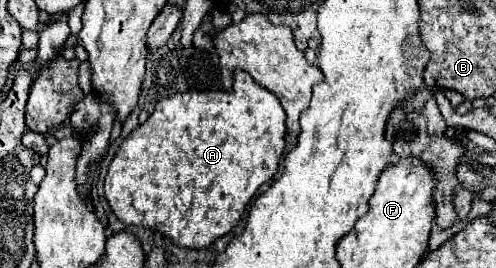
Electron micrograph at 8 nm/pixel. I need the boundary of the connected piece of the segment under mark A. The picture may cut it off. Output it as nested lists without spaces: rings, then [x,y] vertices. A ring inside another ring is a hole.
[[[237,71],[233,75],[233,89],[231,91],[187,91],[187,93],[177,93],[173,97],[165,97],[155,105],[155,111],[149,115],[149,119],[143,125],[139,125],[135,131],[131,131],[127,139],[123,139],[119,151],[115,153],[115,157],[109,165],[107,177],[105,177],[105,197],[107,197],[113,213],[125,225],[141,225],[151,231],[161,231],[165,237],[169,237],[179,247],[191,247],[191,249],[209,247],[213,241],[217,241],[219,237],[229,233],[239,223],[241,215],[245,213],[247,205],[255,197],[257,189],[263,183],[267,183],[269,179],[273,179],[273,175],[277,173],[279,159],[285,151],[285,131],[287,131],[285,111],[283,111],[279,99],[275,99],[275,95],[271,95],[271,91],[267,91],[265,87],[255,83],[251,79],[251,75],[247,75],[245,71]]]

